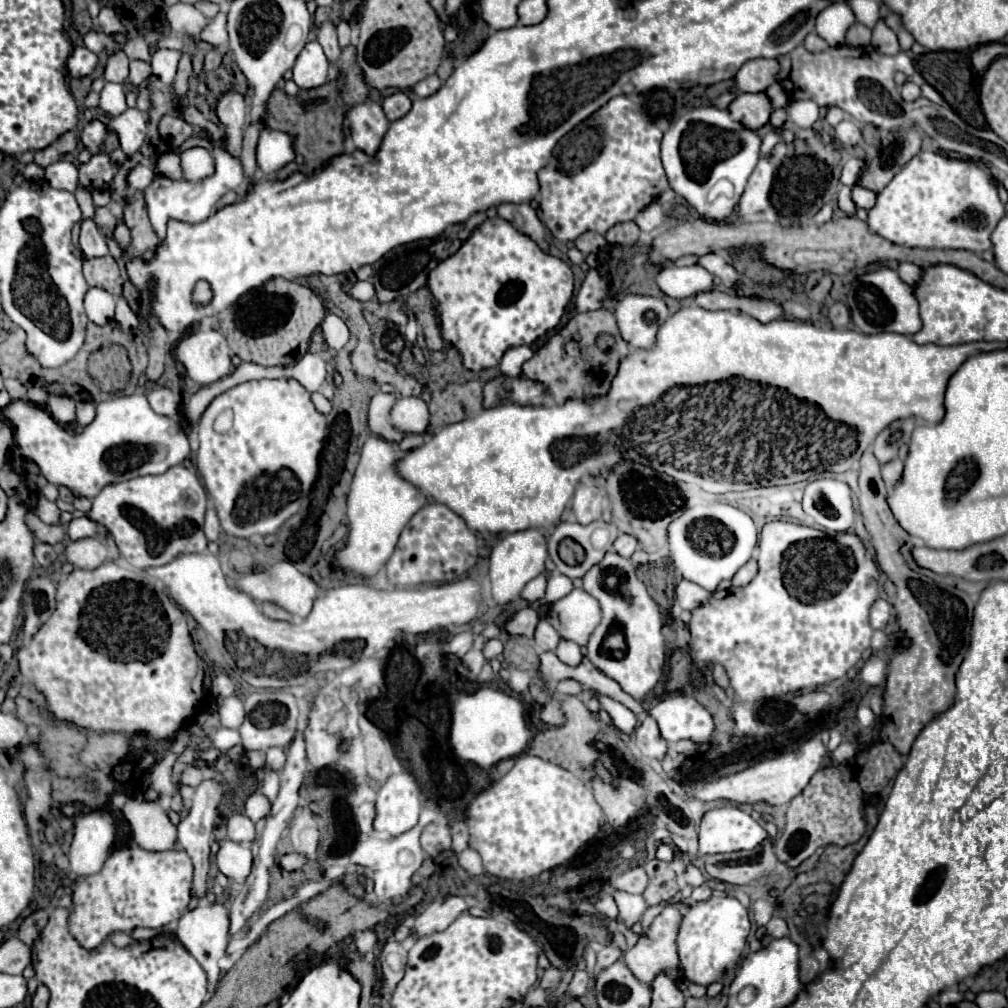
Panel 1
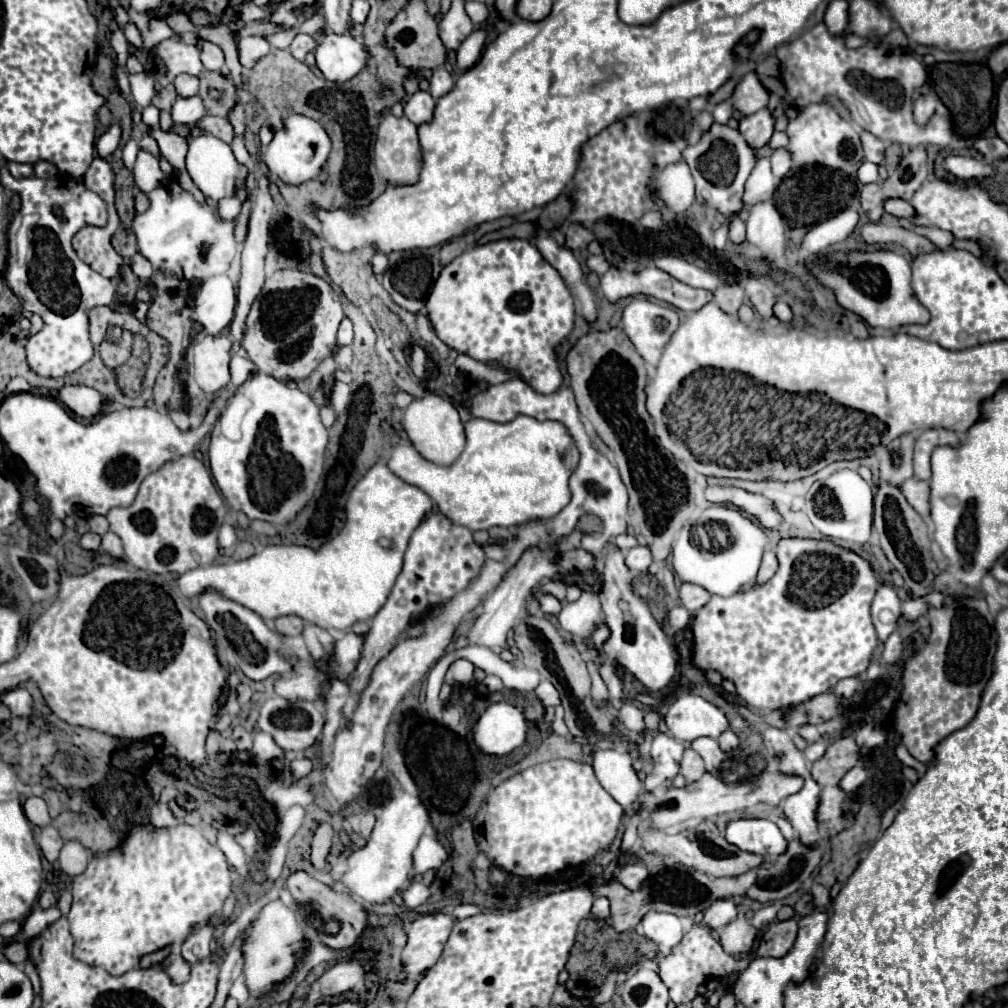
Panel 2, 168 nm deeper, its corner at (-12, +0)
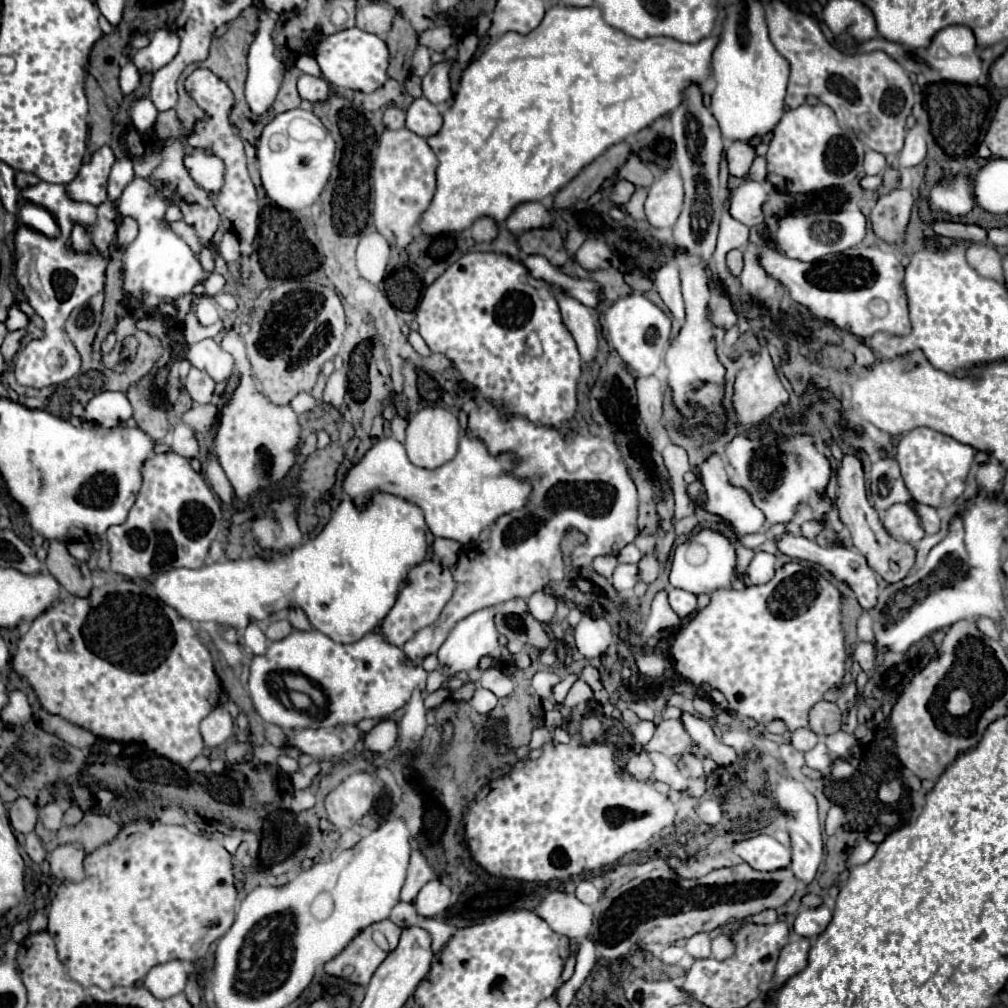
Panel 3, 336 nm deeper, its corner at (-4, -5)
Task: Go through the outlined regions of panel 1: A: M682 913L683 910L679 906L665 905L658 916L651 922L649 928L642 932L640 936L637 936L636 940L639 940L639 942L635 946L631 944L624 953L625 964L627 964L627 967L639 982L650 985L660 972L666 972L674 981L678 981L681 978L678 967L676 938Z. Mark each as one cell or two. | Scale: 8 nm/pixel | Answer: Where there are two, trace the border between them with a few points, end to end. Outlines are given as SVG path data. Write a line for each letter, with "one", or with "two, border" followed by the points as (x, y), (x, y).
A: one

